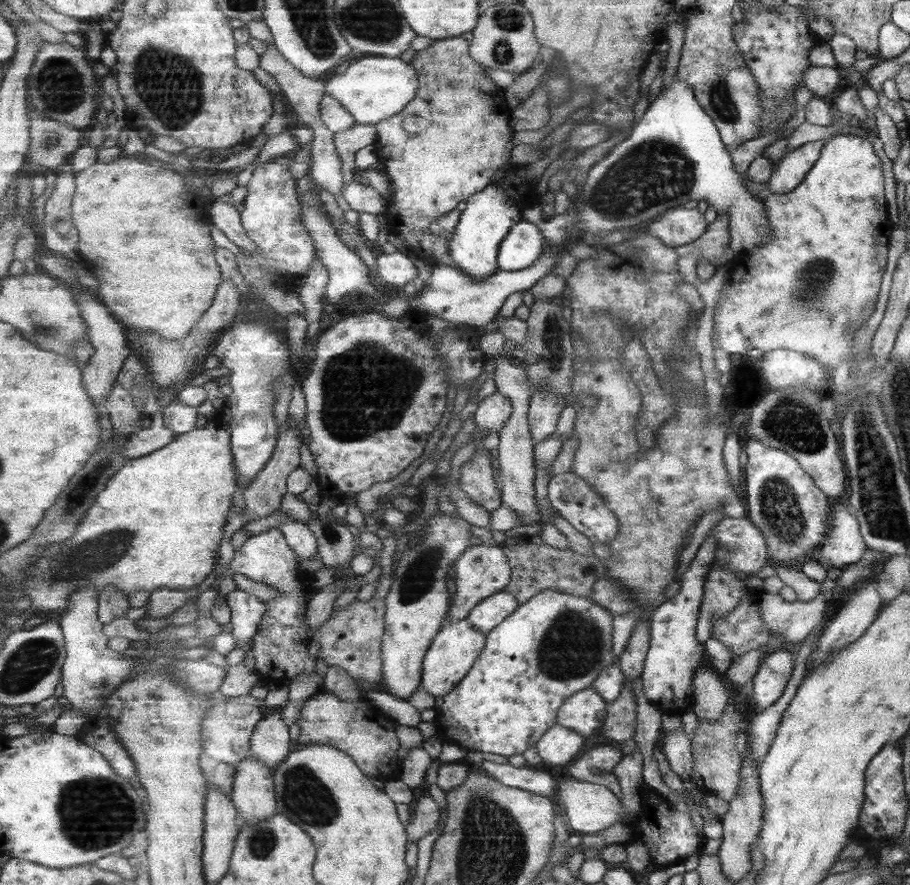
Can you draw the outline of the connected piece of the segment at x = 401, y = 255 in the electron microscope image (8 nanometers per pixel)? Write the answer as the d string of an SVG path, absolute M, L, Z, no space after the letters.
M400 250L391 254L384 253L377 260L380 277L394 286L406 286L420 276L420 268L412 260L412 255Z

